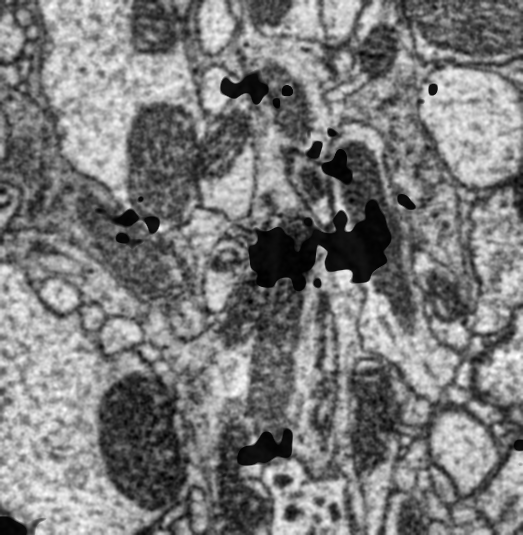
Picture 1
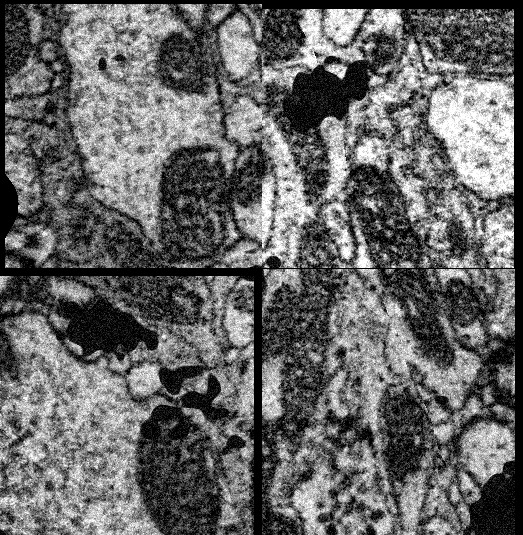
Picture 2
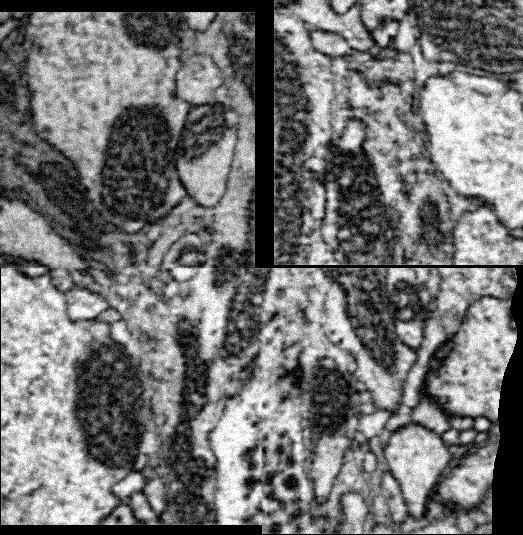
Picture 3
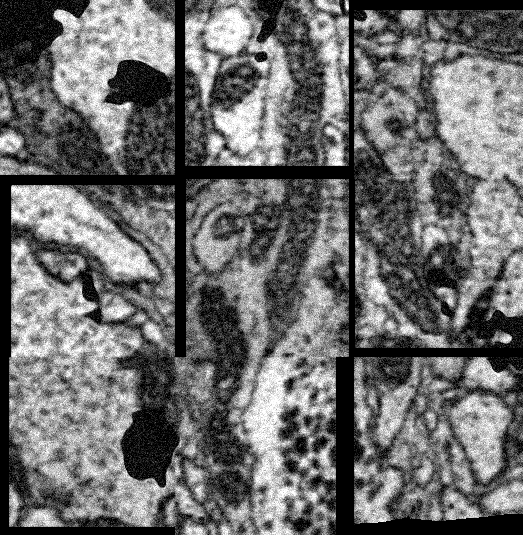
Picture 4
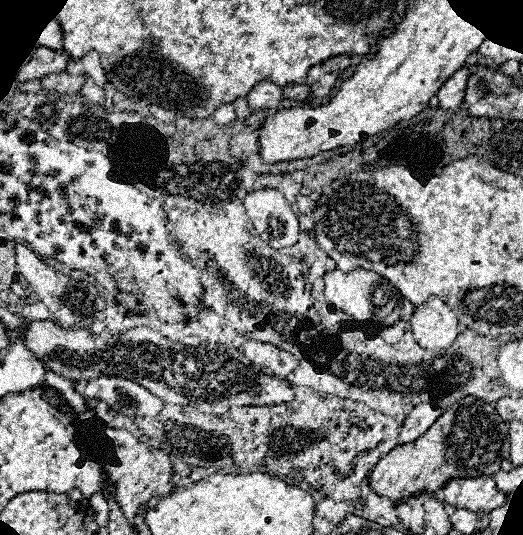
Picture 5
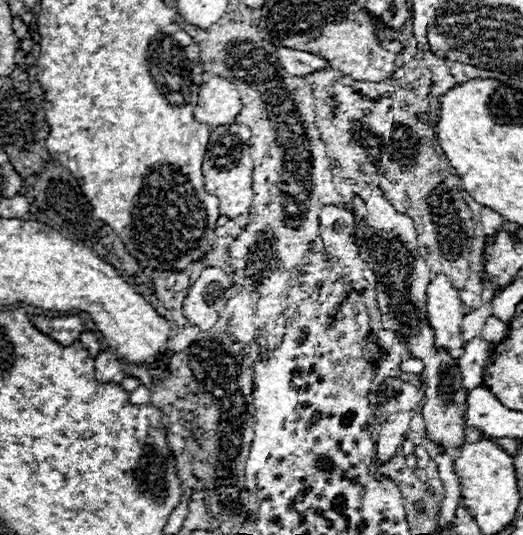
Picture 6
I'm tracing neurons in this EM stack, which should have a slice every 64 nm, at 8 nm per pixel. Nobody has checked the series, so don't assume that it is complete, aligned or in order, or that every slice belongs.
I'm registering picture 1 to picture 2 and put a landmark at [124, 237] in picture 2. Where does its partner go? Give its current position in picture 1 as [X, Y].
[92, 200]

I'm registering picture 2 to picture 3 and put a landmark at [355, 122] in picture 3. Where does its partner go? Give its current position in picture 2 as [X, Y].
[369, 146]

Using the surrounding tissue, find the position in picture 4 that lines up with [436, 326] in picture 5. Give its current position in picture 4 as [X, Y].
[229, 29]

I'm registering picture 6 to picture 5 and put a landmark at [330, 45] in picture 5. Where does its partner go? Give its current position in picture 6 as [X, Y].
[32, 337]

